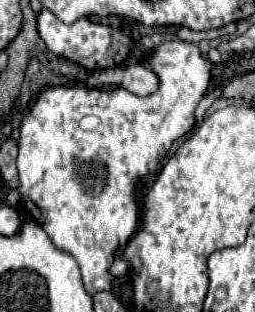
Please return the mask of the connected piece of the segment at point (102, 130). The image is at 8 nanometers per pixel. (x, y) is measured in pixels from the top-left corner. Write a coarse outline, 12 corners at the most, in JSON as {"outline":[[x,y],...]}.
{"outline":[[213,63],[159,89],[53,85],[19,127],[19,195],[85,291],[137,229],[137,179],[193,129]]}

